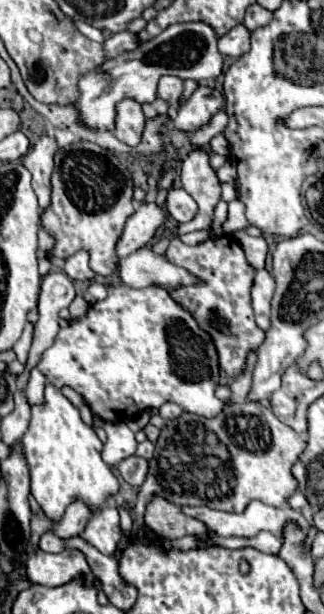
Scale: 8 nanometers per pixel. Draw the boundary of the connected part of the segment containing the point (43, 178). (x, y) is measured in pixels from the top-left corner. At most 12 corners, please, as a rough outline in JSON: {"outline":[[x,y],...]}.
{"outline":[[41,137],[21,159],[41,213],[51,203],[57,141]]}

